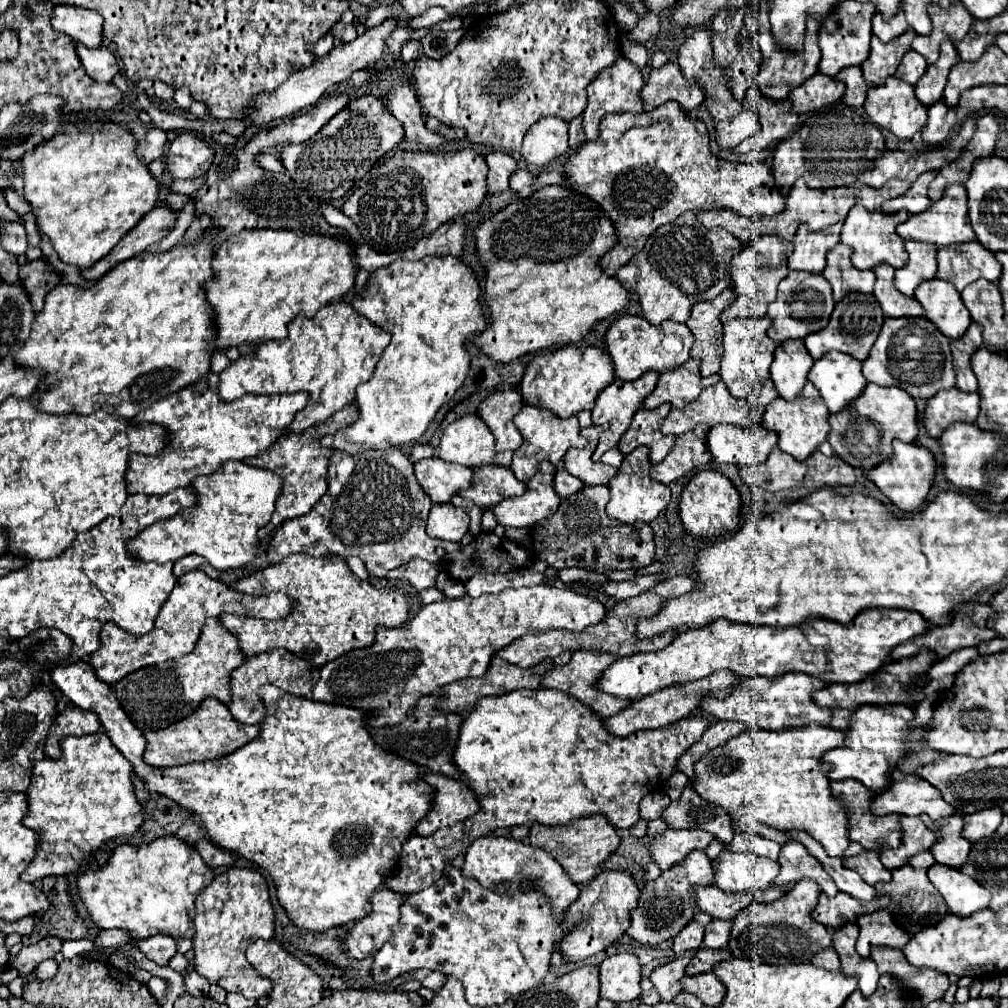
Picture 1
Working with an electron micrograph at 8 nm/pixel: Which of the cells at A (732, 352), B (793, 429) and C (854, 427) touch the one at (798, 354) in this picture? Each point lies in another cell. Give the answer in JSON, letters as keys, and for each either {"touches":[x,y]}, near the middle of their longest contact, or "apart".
{"A":{"touches":[772,361]},"B":{"touches":[796,394]},"C":"apart"}

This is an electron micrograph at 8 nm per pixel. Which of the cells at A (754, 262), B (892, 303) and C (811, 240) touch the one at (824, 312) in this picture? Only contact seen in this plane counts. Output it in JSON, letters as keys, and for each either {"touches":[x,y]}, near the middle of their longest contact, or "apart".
{"A":{"touches":[776,292]},"B":"apart","C":{"touches":[805,272]}}

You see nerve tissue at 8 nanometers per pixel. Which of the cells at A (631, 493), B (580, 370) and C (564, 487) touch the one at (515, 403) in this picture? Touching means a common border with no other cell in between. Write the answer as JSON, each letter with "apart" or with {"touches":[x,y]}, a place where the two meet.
{"A":"apart","B":{"touches":[520,395]},"C":"apart"}

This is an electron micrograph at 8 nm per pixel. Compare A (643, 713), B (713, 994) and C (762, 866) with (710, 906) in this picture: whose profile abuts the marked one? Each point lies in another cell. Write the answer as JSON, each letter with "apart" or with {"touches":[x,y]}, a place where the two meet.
{"A":"apart","B":"apart","C":{"touches":[732,891]}}

